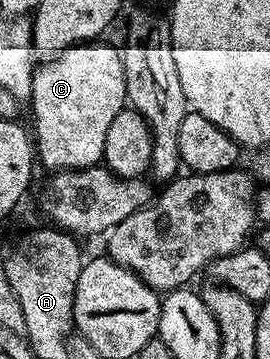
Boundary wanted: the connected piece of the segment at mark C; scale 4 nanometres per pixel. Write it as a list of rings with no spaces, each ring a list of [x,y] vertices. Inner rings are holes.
[[[104,42],[76,44],[59,58],[35,69],[32,74],[32,116],[36,119],[34,128],[34,152],[49,168],[49,173],[71,172],[81,168],[95,168],[104,159],[106,146],[106,130],[110,130],[110,122],[118,118],[118,114],[126,107],[126,78],[124,77],[124,61],[121,53],[116,52]]]

